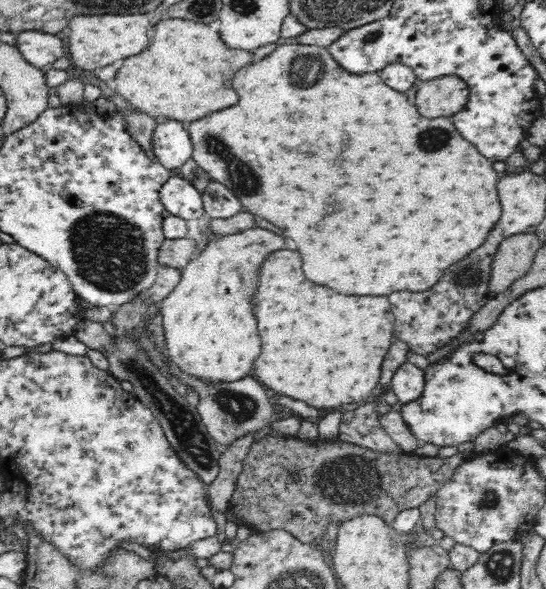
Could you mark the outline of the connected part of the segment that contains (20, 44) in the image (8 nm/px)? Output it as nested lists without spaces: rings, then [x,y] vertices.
[[[29,30],[18,32],[16,39],[16,47],[23,58],[35,67],[45,69],[65,55],[63,41],[55,34]]]

